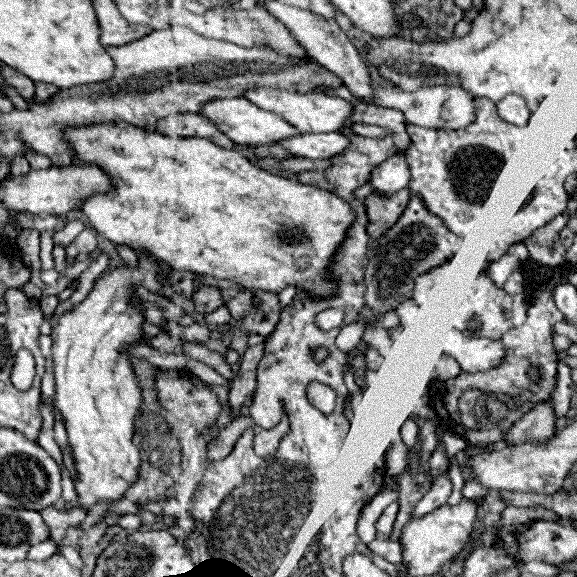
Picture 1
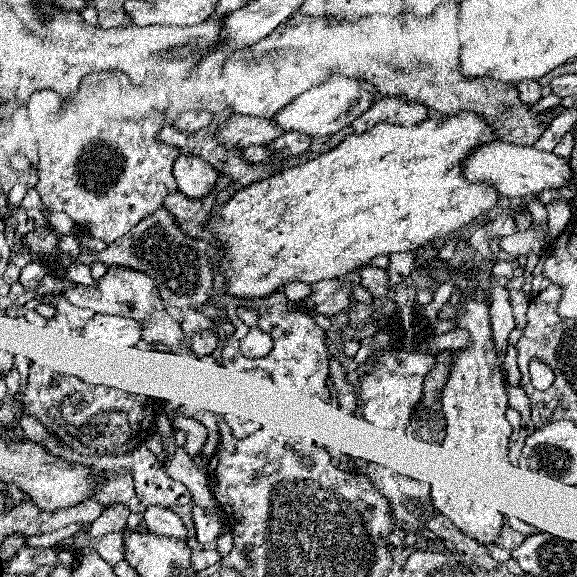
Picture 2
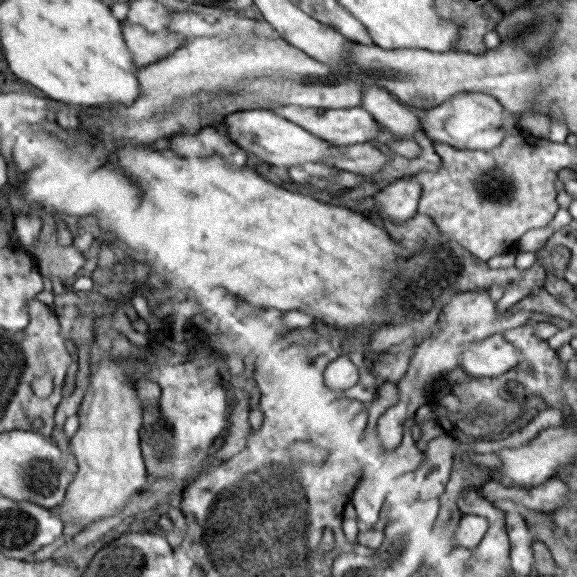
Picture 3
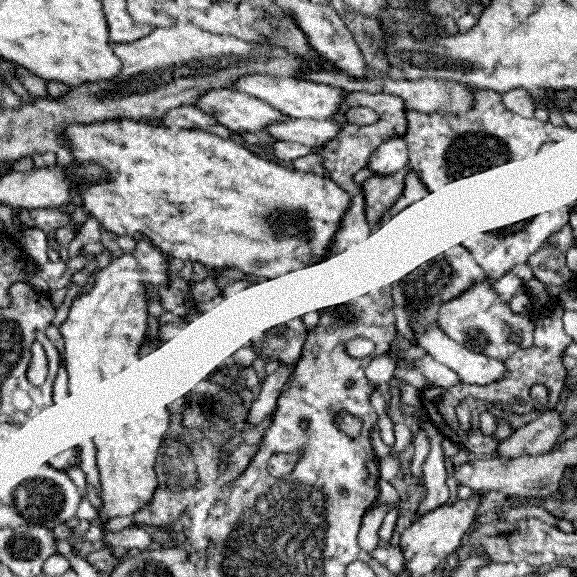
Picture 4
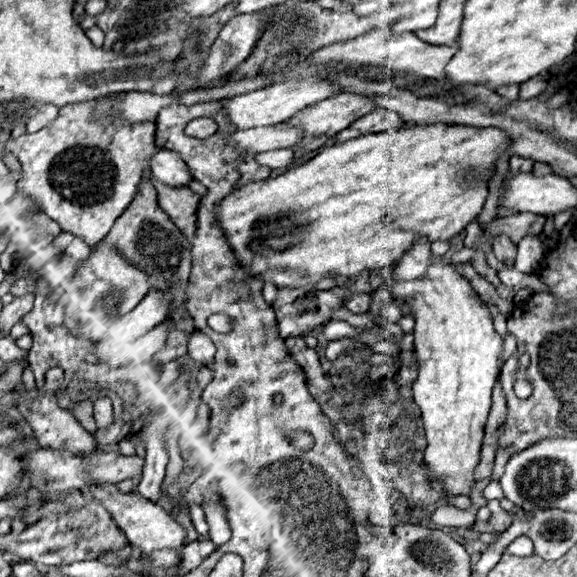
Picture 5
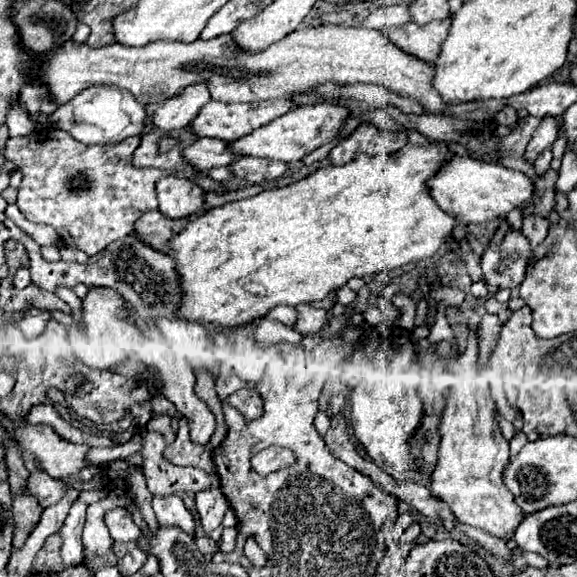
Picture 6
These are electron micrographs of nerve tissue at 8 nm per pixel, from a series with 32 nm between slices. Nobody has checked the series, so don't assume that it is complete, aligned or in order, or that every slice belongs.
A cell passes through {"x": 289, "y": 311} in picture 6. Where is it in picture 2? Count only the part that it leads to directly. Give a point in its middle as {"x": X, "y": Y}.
{"x": 297, "y": 291}

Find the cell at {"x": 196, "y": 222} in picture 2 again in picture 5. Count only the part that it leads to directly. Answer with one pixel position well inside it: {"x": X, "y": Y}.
{"x": 182, "y": 205}

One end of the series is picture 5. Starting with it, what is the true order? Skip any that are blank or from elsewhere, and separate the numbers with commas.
5, 4, 1, 2, 3, 6

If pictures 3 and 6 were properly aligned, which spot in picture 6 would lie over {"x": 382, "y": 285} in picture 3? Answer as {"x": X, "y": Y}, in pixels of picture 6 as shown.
{"x": 192, "y": 279}

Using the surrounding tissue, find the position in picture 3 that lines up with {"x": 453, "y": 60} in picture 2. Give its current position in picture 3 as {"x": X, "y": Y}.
{"x": 143, "y": 87}

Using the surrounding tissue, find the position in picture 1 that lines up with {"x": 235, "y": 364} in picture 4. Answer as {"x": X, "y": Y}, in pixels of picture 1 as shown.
{"x": 215, "y": 338}

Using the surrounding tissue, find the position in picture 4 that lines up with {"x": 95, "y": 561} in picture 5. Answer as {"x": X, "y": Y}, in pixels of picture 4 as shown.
{"x": 491, "y": 564}

